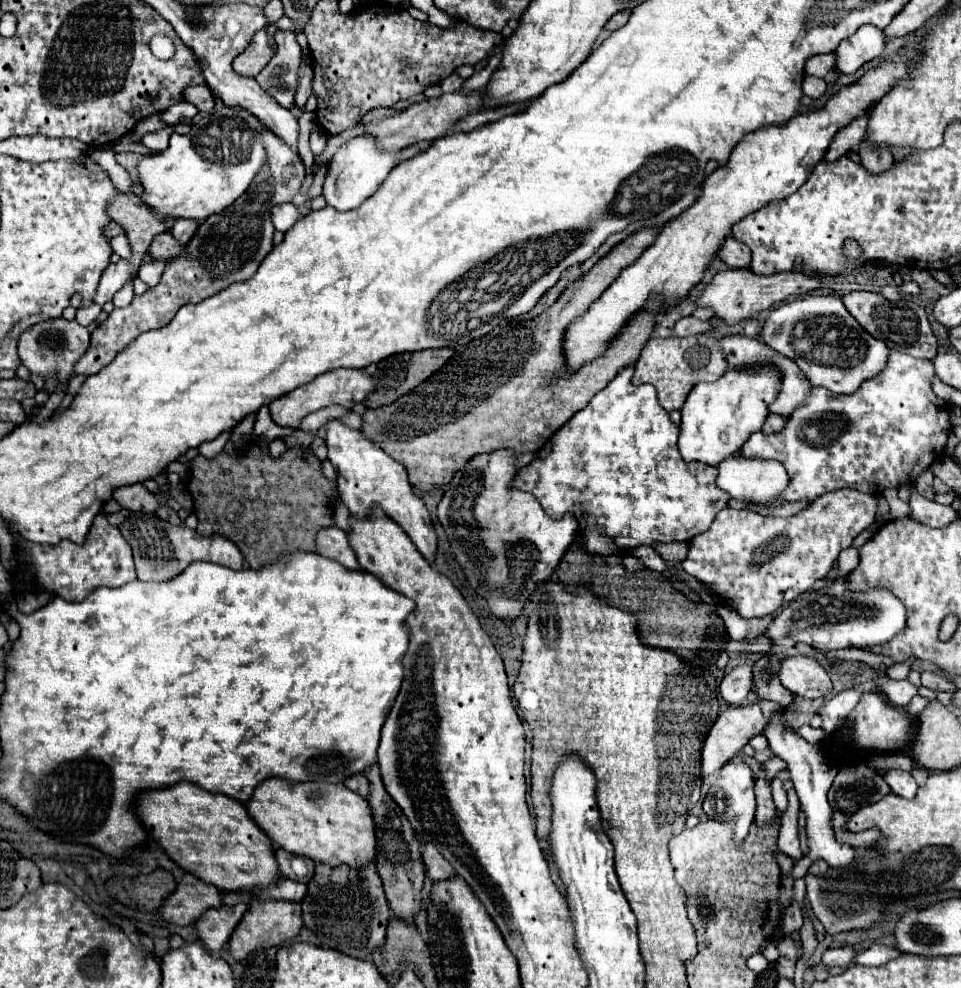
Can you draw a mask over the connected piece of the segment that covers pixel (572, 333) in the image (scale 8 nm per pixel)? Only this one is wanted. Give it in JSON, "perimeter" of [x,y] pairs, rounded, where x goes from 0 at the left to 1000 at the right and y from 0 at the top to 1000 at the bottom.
{"perimeter":[[[954,32],[954,40],[935,55],[927,57],[913,69],[904,71],[896,81],[869,95],[852,113],[831,115],[817,128],[800,128],[779,136],[779,140],[773,140],[771,146],[765,148],[759,164],[734,180],[725,204],[711,213],[704,221],[696,223],[686,235],[684,243],[667,257],[667,261],[652,269],[630,294],[630,298],[617,306],[615,314],[611,314],[611,318],[592,330],[586,348],[592,372],[600,374],[609,366],[630,356],[638,338],[644,338],[646,330],[657,322],[657,318],[671,310],[675,298],[690,296],[692,312],[698,308],[700,300],[715,300],[719,289],[732,281],[736,267],[744,261],[752,243],[761,237],[761,229],[777,217],[794,211],[798,204],[817,200],[831,192],[846,168],[856,160],[869,134],[881,128],[888,119],[896,117],[902,109],[911,107],[917,97],[929,89],[929,85],[942,79],[952,59],[956,38],[958,32]]]}

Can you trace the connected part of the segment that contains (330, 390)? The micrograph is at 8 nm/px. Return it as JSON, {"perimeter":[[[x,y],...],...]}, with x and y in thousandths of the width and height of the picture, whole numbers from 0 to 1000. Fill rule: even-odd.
{"perimeter":[[[353,372],[353,374],[338,377],[338,379],[330,381],[328,385],[324,385],[319,389],[309,391],[307,395],[299,397],[292,403],[286,403],[280,409],[280,415],[282,415],[282,423],[290,431],[305,431],[305,433],[309,433],[315,421],[319,421],[319,419],[324,419],[324,417],[328,417],[328,415],[332,415],[336,411],[357,409],[357,411],[365,413],[367,409],[378,407],[386,397],[388,397],[388,381],[386,379],[382,379],[378,372]]]}

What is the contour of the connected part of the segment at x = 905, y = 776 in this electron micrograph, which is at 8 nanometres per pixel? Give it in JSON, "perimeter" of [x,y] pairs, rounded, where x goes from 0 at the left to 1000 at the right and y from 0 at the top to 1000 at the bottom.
{"perimeter":[[[925,779],[921,783],[921,791],[927,796],[929,804],[935,804],[940,808],[950,808],[954,802],[952,787],[942,779]]]}

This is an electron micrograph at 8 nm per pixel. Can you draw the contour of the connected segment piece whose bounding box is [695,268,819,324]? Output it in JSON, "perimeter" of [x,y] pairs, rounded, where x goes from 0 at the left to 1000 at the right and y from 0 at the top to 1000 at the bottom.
{"perimeter":[[[757,271],[746,275],[740,285],[732,291],[732,296],[725,300],[723,310],[725,312],[740,312],[746,322],[750,322],[754,328],[769,328],[771,324],[779,324],[781,320],[802,312],[804,308],[811,308],[819,304],[819,300],[834,300],[842,294],[852,291],[852,285],[834,273],[823,275],[809,275],[804,279],[788,279],[777,271]]]}

